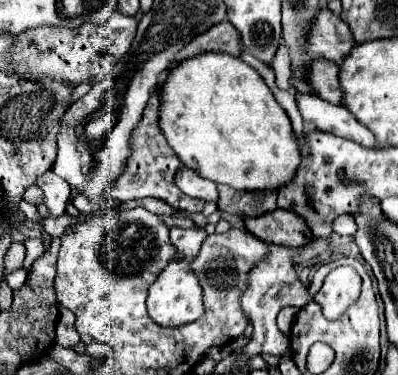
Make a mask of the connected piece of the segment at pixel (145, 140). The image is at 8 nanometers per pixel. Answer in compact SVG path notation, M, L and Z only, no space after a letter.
M156 94L150 96L150 100L148 100L148 104L144 108L144 114L142 114L142 122L134 130L130 142L132 142L132 156L128 160L128 166L120 174L120 178L106 190L106 194L104 194L106 200L128 202L128 200L152 196L152 198L160 198L162 202L170 204L176 210L180 208L180 210L188 210L188 212L202 212L204 202L186 196L174 184L174 172L178 172L178 168L182 168L182 162L170 150L170 146L166 144L164 136L162 136L162 132L158 128L158 98L156 98Z

